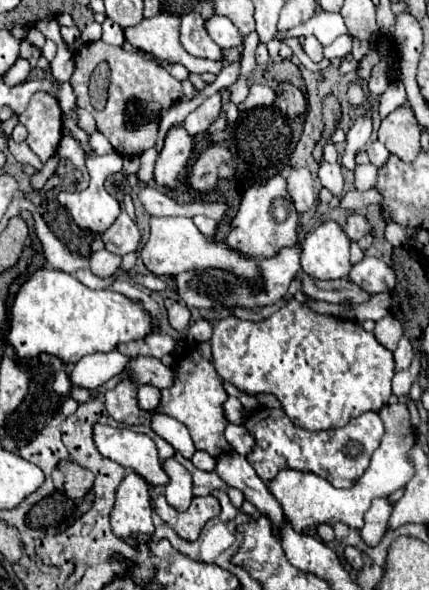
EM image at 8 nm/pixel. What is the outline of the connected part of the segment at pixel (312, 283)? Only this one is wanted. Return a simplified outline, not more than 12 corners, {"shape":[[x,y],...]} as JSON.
{"shape":[[304,271],[296,279],[314,299],[344,303],[368,301],[370,295],[346,277],[316,281]]}

